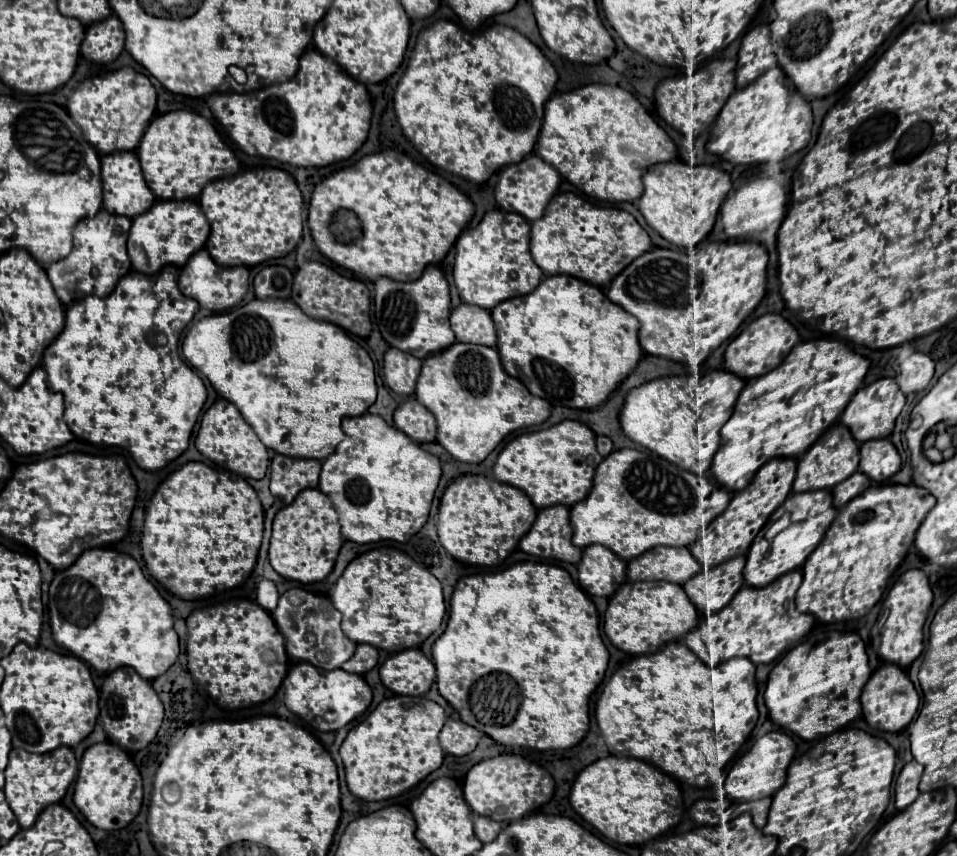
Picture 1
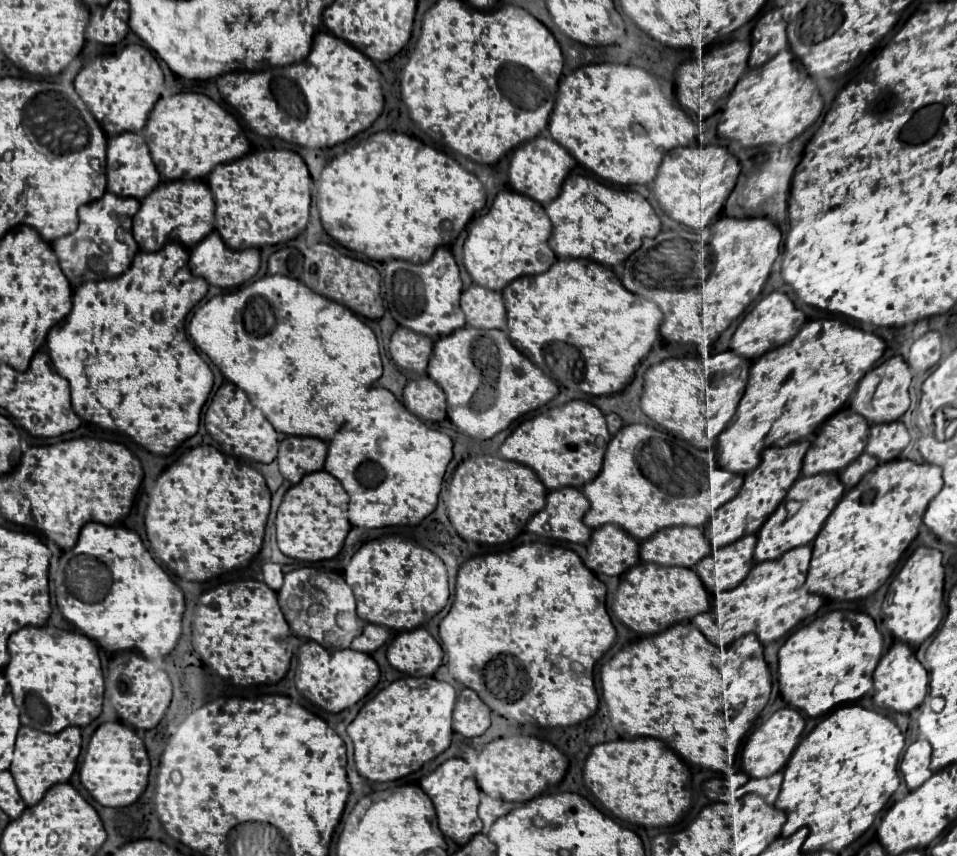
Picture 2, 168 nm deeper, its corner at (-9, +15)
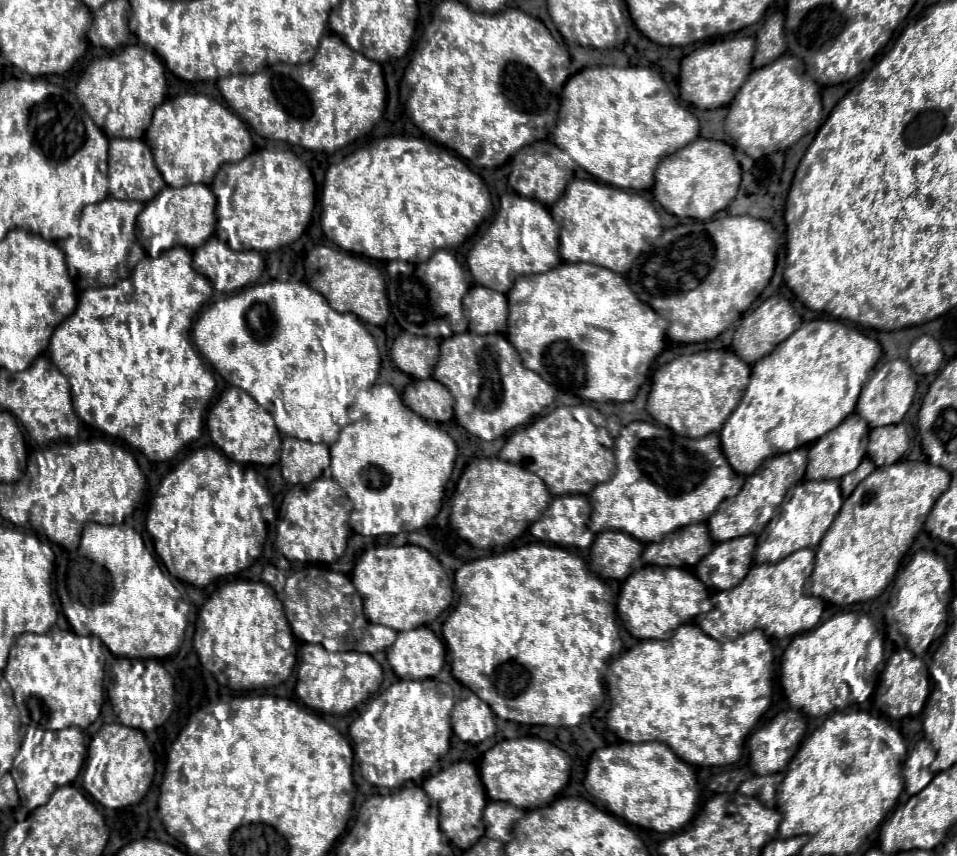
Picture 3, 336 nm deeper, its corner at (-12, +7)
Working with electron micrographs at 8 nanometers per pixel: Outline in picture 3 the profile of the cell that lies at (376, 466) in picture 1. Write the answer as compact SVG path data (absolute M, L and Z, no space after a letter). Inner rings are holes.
M376 380L369 389L347 393L347 403L337 401L337 409L331 405L331 413L337 413L337 419L343 419L339 439L331 445L331 475L353 501L349 519L353 531L367 537L397 535L401 531L425 527L441 509L443 491L453 474L457 457L453 439L440 424L413 413L401 403L401 397L391 385L377 384Z

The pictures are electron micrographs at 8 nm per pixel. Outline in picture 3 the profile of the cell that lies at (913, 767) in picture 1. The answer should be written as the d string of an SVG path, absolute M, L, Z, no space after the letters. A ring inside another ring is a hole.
M917 747L915 751L908 753L905 765L903 765L903 779L905 779L905 791L909 795L916 795L929 785L933 779L933 773L929 771L931 761L935 759L933 751L927 747Z

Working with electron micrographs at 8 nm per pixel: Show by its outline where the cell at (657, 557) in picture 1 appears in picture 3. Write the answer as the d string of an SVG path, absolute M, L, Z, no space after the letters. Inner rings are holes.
M697 523L669 533L663 541L649 543L643 551L643 559L649 565L661 567L693 567L713 547L715 543L709 537L707 525Z

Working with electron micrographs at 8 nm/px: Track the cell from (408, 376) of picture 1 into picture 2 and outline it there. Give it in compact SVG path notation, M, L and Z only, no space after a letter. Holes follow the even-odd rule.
M400 327L394 331L390 339L390 355L394 363L408 371L424 373L428 367L428 357L432 353L434 339L414 333L406 327Z

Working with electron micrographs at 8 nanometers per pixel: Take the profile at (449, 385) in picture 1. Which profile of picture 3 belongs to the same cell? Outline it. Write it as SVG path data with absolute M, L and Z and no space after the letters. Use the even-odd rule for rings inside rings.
M455 333L449 339L441 341L441 357L435 365L433 377L443 383L453 399L455 399L455 421L457 425L465 427L469 433L483 441L493 441L503 437L505 433L529 423L533 417L537 417L545 407L549 407L555 401L555 389L545 383L537 373L527 369L521 363L519 353L515 353L515 347L507 341L505 335L475 335L475 333Z

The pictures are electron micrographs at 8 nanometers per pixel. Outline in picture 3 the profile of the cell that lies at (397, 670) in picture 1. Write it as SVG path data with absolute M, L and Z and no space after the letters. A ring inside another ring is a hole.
M427 626L401 631L387 651L387 661L401 679L435 677L445 663L445 645Z

